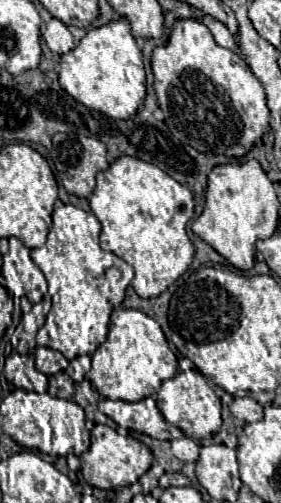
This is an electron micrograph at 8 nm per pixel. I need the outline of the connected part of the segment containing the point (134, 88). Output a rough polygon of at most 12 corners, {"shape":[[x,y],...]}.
{"shape":[[121,18],[61,56],[59,84],[113,120],[145,100],[143,56]]}

